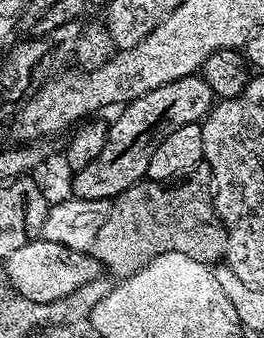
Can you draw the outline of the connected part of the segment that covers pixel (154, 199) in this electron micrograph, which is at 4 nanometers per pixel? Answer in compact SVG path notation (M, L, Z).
M205 164L199 166L189 176L169 184L149 180L137 182L135 186L128 188L110 202L110 211L92 247L94 258L108 274L110 272L118 280L134 275L139 268L146 266L164 252L183 252L184 256L209 266L217 263L225 255L227 232L219 221L217 212L214 211L211 186L210 167Z

